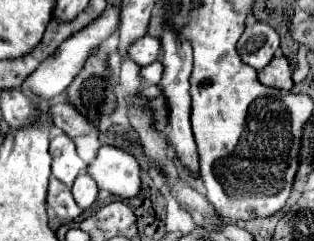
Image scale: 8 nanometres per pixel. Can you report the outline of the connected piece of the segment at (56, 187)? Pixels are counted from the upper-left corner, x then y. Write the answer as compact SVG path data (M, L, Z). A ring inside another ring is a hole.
M57 178L49 180L49 196L47 196L47 204L55 210L55 214L63 220L75 220L83 214L81 206L77 206L71 190L59 182Z

